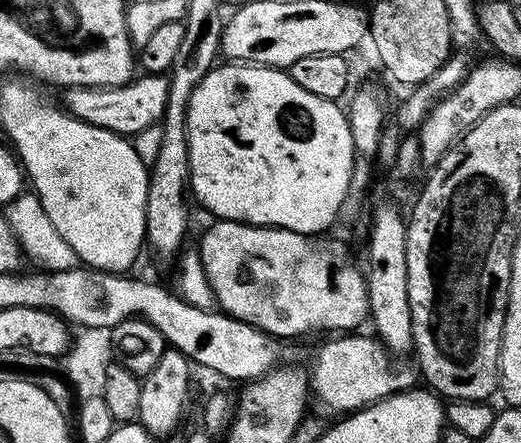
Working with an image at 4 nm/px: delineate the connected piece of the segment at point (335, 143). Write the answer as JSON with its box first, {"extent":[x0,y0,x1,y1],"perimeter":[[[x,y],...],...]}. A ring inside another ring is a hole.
{"extent":[188,64,358,235],"perimeter":[[[217,64],[204,77],[202,84],[194,88],[188,105],[188,155],[190,156],[190,183],[191,193],[209,210],[216,214],[217,219],[226,222],[246,222],[258,226],[281,226],[299,234],[323,235],[324,230],[336,217],[341,217],[344,209],[344,198],[350,188],[350,180],[354,177],[352,170],[358,161],[354,148],[354,140],[350,136],[350,124],[347,113],[342,109],[340,102],[322,100],[322,96],[313,96],[312,93],[298,88],[290,75],[280,68],[270,66],[253,66],[251,64]]]}

